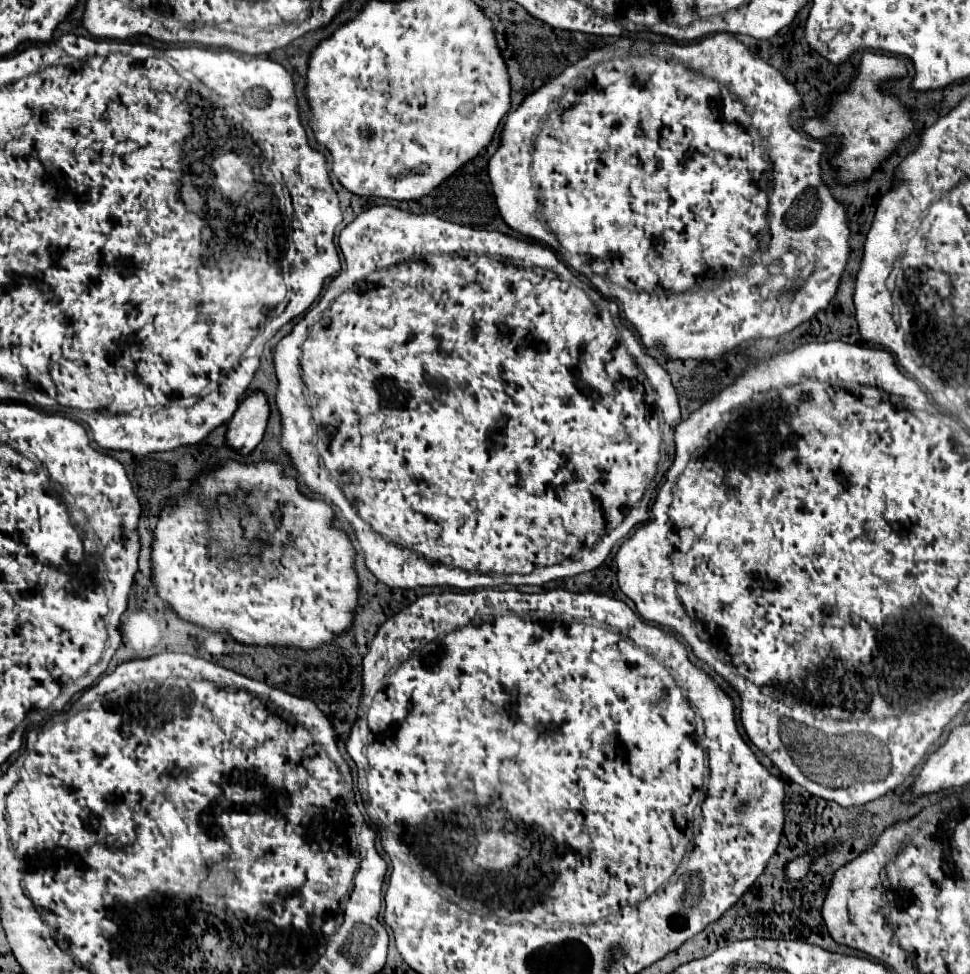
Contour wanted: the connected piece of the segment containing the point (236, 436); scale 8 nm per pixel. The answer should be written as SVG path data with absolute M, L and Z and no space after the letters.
M263 391L251 393L229 421L227 445L241 453L251 453L263 439L269 413L271 409L267 395Z

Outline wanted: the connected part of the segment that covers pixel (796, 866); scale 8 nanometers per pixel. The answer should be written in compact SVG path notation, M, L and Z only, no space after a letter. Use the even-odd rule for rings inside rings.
M803 855L801 859L791 861L791 863L787 865L785 873L787 873L787 877L789 877L789 879L801 879L801 877L807 873L809 865L811 865L811 855Z

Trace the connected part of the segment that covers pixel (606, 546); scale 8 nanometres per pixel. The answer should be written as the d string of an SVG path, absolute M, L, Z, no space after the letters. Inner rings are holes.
M375 205L375 207L367 209L365 213L361 213L353 223L349 223L341 231L339 247L345 257L345 269L329 283L321 301L315 307L311 307L306 312L307 315L295 325L295 329L287 337L283 337L279 341L279 345L275 347L273 359L275 359L277 379L279 379L277 407L279 407L279 413L283 419L283 429L281 429L279 441L281 441L283 449L289 453L289 457L293 459L293 463L299 471L299 477L305 481L305 485L311 491L319 493L319 497L325 499L327 503L337 505L341 509L343 517L353 521L351 527L355 529L357 541L365 553L365 565L373 567L369 571L375 573L375 577L379 581L383 581L385 585L389 585L391 589L455 587L461 591L471 591L475 587L499 587L503 583L543 585L543 583L559 579L559 577L571 577L571 575L579 575L579 573L599 567L607 559L609 551L613 549L613 545L619 539L623 539L637 523L647 521L647 511L649 511L647 497L649 495L645 495L645 491L647 491L647 487L657 487L656 485L672 465L673 430L675 423L681 417L678 396L671 385L667 371L653 357L649 357L643 351L643 347L639 345L633 331L623 323L621 324L621 319L619 319L619 329L617 329L615 317L611 315L612 301L601 297L590 285L577 279L577 276L563 261L557 264L555 271L539 271L539 267L546 270L545 259L557 259L557 255L551 249L507 237L496 230L467 227L465 224L460 225L439 219L435 215L415 215L415 213L409 213L409 211L391 207L391 205ZM489 320L494 321L495 325L505 324L507 329L511 329L511 331L499 331L493 325L481 327L483 321L489 323ZM299 355L303 355L300 358L302 379L299 379ZM313 430L314 433L317 433L315 443L317 443L319 451L315 451ZM321 463L325 463L325 467L331 471L331 475L335 475L339 479L339 485L335 483L335 479L331 479L329 471ZM359 519L363 519L367 523L357 525Z

